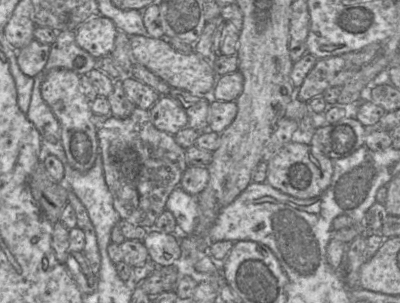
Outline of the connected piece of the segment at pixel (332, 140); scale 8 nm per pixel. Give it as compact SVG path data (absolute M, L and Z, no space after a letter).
M344 117L316 128L310 145L331 160L337 160L365 145L366 135L367 128L356 117Z

